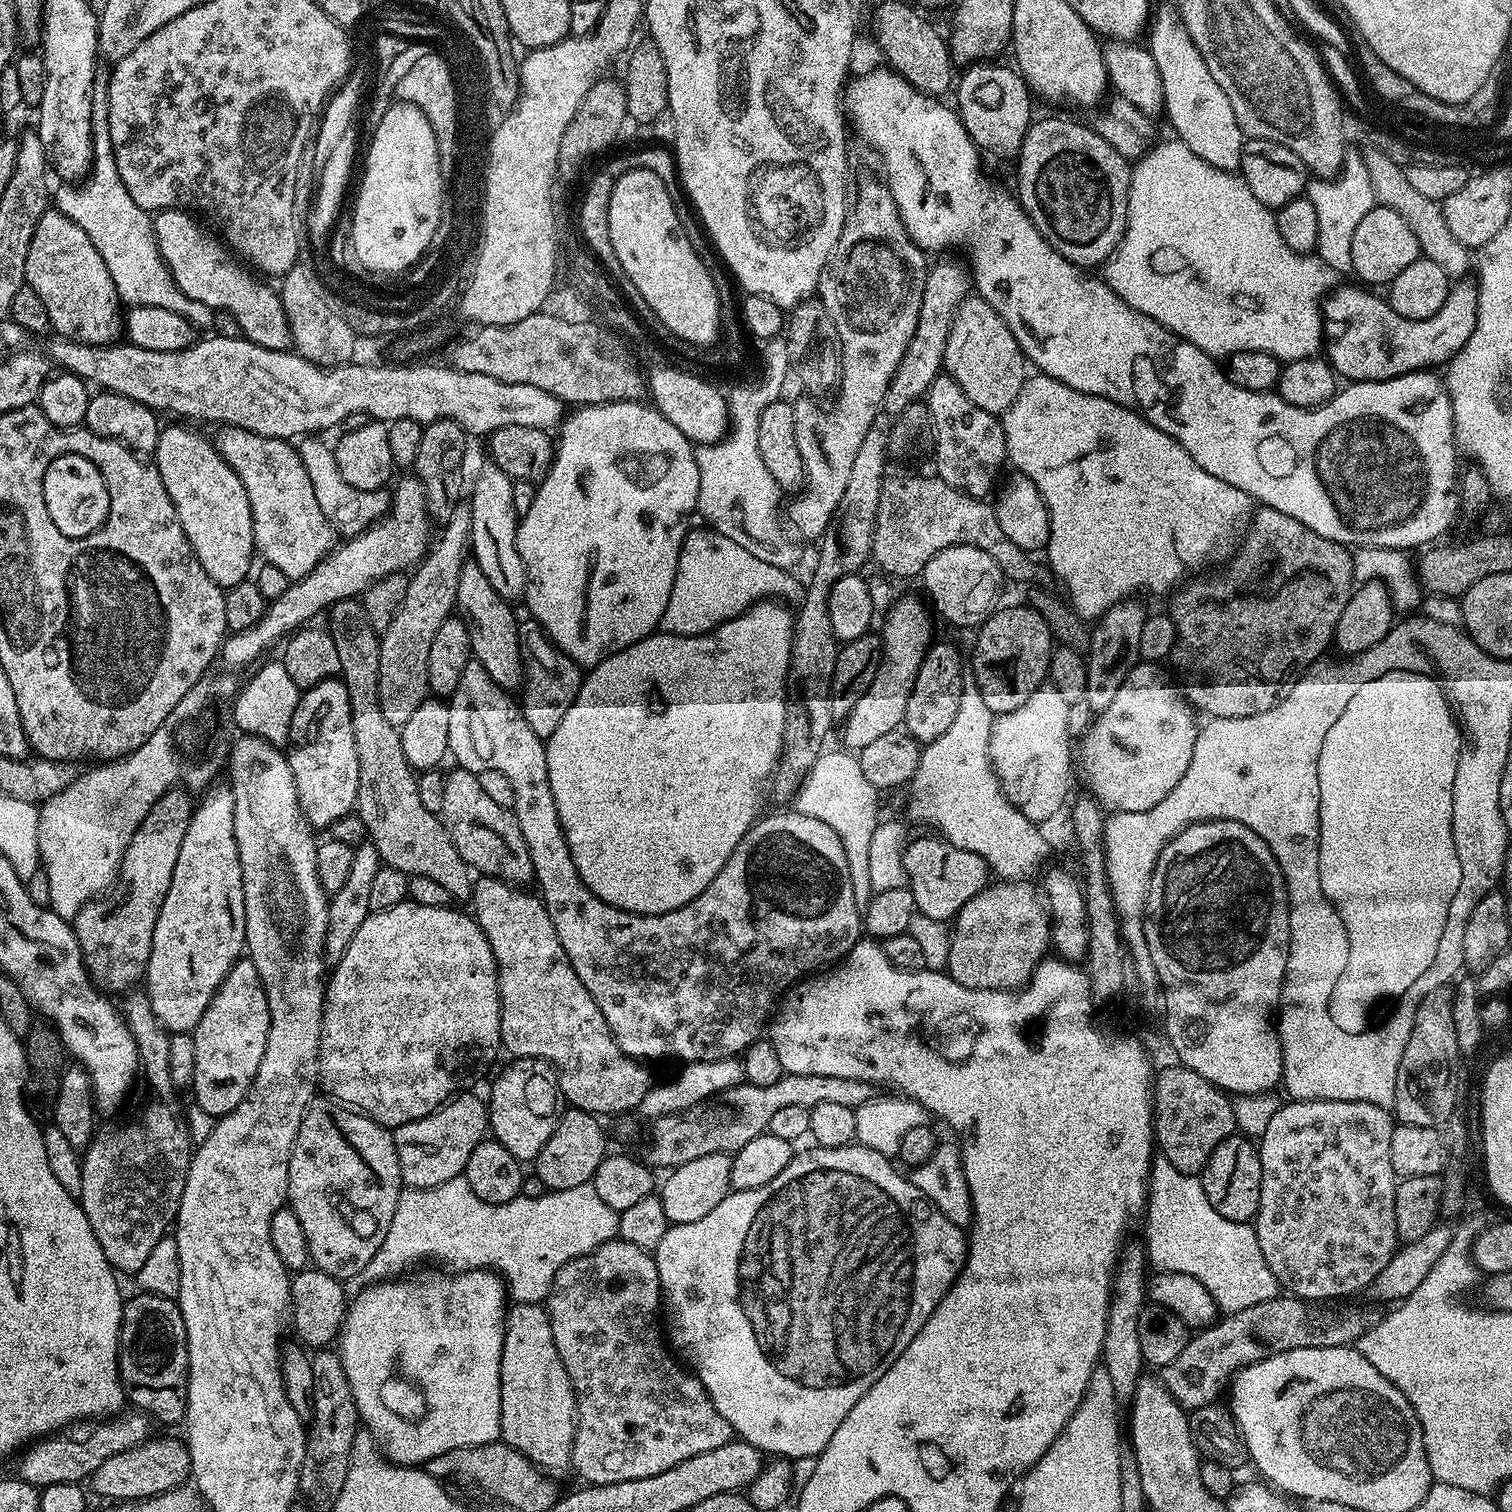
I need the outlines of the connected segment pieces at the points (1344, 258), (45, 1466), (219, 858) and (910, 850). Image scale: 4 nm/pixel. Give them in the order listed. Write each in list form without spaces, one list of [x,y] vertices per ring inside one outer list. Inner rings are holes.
[[[1345,151],[1344,165],[1340,173],[1331,178],[1312,178],[1308,181],[1306,195],[1310,202],[1314,202],[1314,210],[1318,213],[1318,242],[1315,255],[1326,262],[1326,266],[1334,266],[1334,270],[1341,274],[1352,272],[1354,257],[1352,243],[1354,230],[1358,230],[1362,218],[1370,214],[1372,208],[1377,207],[1374,186],[1370,186],[1370,173],[1366,170],[1366,162],[1359,151]]]
[[[124,1410],[111,1418],[104,1418],[93,1423],[96,1425],[85,1436],[53,1434],[34,1440],[19,1453],[19,1479],[25,1480],[28,1484],[34,1484],[41,1490],[58,1482],[75,1484],[83,1481],[83,1476],[84,1479],[91,1477],[92,1473],[98,1470],[102,1462],[105,1462],[111,1455],[130,1450],[148,1440],[150,1436],[148,1423],[150,1420],[145,1413],[139,1410]]]
[[[212,786],[199,797],[198,803],[193,807],[192,817],[186,830],[186,838],[182,838],[182,850],[178,850],[178,862],[174,865],[174,878],[170,878],[170,890],[166,890],[166,898],[162,902],[162,910],[158,914],[158,922],[154,926],[154,942],[148,959],[148,970],[146,973],[146,993],[150,1006],[157,1016],[158,1022],[169,1034],[178,1032],[190,1032],[195,1030],[198,1022],[202,1022],[202,1014],[206,1014],[206,1006],[214,998],[218,986],[226,978],[226,974],[235,966],[237,960],[241,959],[245,951],[244,942],[244,891],[242,890],[242,866],[238,858],[238,846],[234,838],[234,794],[231,787],[216,788]]]
[[[940,834],[909,839],[904,850],[906,886],[913,892],[916,912],[926,918],[955,921],[962,906],[970,902],[990,883],[990,869],[985,860],[970,850],[956,849]]]

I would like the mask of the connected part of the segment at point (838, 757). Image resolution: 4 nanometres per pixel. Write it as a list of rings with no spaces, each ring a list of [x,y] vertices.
[[[839,750],[840,752],[821,751],[820,757],[814,762],[814,766],[809,770],[804,783],[800,785],[800,791],[794,797],[795,811],[806,814],[810,818],[818,818],[818,822],[826,822],[834,834],[842,842],[846,850],[846,862],[850,870],[850,882],[854,886],[854,902],[865,910],[871,904],[874,895],[870,886],[870,837],[874,834],[876,825],[881,819],[880,800],[878,790],[868,781],[866,774],[862,774],[862,766],[859,759],[851,751]]]

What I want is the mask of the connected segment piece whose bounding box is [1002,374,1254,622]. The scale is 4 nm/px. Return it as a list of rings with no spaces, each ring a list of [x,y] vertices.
[[[1043,374],[1029,375],[1018,398],[1014,398],[1008,411],[1003,413],[1002,423],[1010,464],[1017,468],[1016,472],[1021,477],[1027,477],[1037,487],[1049,514],[1049,540],[1046,547],[1048,564],[1052,567],[1053,574],[1064,583],[1072,609],[1085,622],[1099,620],[1110,610],[1110,606],[1114,606],[1119,600],[1127,600],[1140,594],[1136,592],[1153,592],[1156,596],[1162,595],[1163,592],[1171,593],[1189,574],[1199,573],[1196,571],[1215,554],[1219,544],[1228,544],[1232,539],[1235,541],[1241,529],[1249,523],[1254,511],[1251,496],[1242,494],[1242,490],[1238,490],[1238,486],[1230,486],[1230,482],[1222,482],[1222,478],[1214,478],[1214,474],[1206,474],[1206,470],[1202,470],[1202,466],[1198,466],[1198,462],[1194,462],[1194,458],[1190,458],[1186,449],[1177,440],[1172,440],[1170,434],[1162,434],[1162,430],[1158,430],[1153,424],[1143,420],[1139,414],[1131,412],[1129,408],[1123,408],[1118,402],[1110,402],[1101,396],[1082,394],[1066,386],[1061,380]]]

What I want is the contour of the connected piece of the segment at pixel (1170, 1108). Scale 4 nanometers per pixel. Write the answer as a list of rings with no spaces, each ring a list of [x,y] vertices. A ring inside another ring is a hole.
[[[1183,1066],[1176,1068],[1164,1068],[1154,1076],[1154,1095],[1151,1097],[1150,1124],[1154,1129],[1154,1144],[1160,1147],[1160,1152],[1169,1160],[1167,1163],[1173,1169],[1177,1168],[1184,1176],[1192,1176],[1203,1173],[1210,1154],[1226,1137],[1237,1131],[1237,1122],[1234,1104],[1220,1088],[1215,1088],[1202,1074],[1194,1074],[1194,1070]]]

